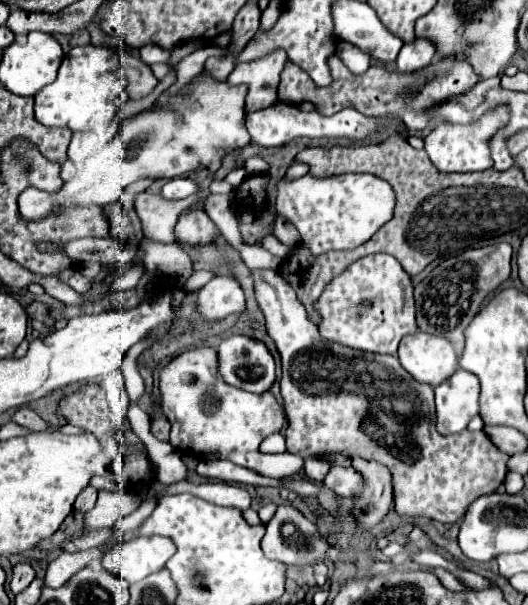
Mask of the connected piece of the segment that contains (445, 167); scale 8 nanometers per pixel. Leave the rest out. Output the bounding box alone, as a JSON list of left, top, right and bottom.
[426,107,508,173]

